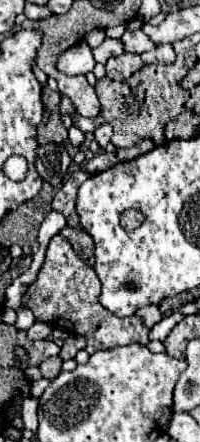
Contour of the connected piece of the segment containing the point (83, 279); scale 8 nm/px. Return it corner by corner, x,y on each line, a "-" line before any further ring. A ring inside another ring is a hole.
55,235
49,243
47,257
37,273
37,279
29,285
27,293
23,295
23,307
31,309
37,321
61,327
69,333
79,333
83,337
89,337
89,355
93,355
99,349
111,349
119,345
131,345
131,343
147,345
149,331
139,321
139,317
113,315
99,303
99,295
101,295
101,281
95,275
93,267
85,265
77,257
77,253
71,249
67,239

